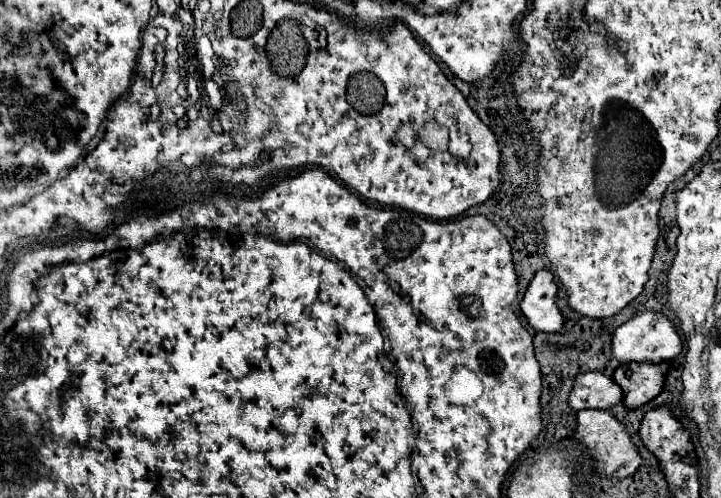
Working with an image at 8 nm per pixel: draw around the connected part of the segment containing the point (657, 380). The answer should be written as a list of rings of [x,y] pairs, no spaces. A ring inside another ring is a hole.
[[[631,363],[621,365],[613,379],[623,391],[623,405],[627,409],[639,409],[659,395],[663,379],[667,373],[667,363]],[[629,373],[629,375],[627,375]]]

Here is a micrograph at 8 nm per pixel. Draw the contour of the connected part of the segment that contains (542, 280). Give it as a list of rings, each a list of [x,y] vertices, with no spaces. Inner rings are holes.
[[[541,269],[531,279],[519,309],[527,317],[527,323],[543,333],[557,333],[563,327],[563,315],[555,305],[557,285],[549,269]]]

